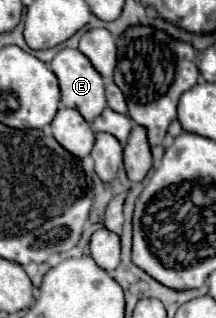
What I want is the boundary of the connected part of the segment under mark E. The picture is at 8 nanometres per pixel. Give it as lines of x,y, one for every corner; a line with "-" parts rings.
63,48
49,66
59,78
61,102
67,108
79,110
87,122
107,108
103,76
93,68
85,54
73,48

